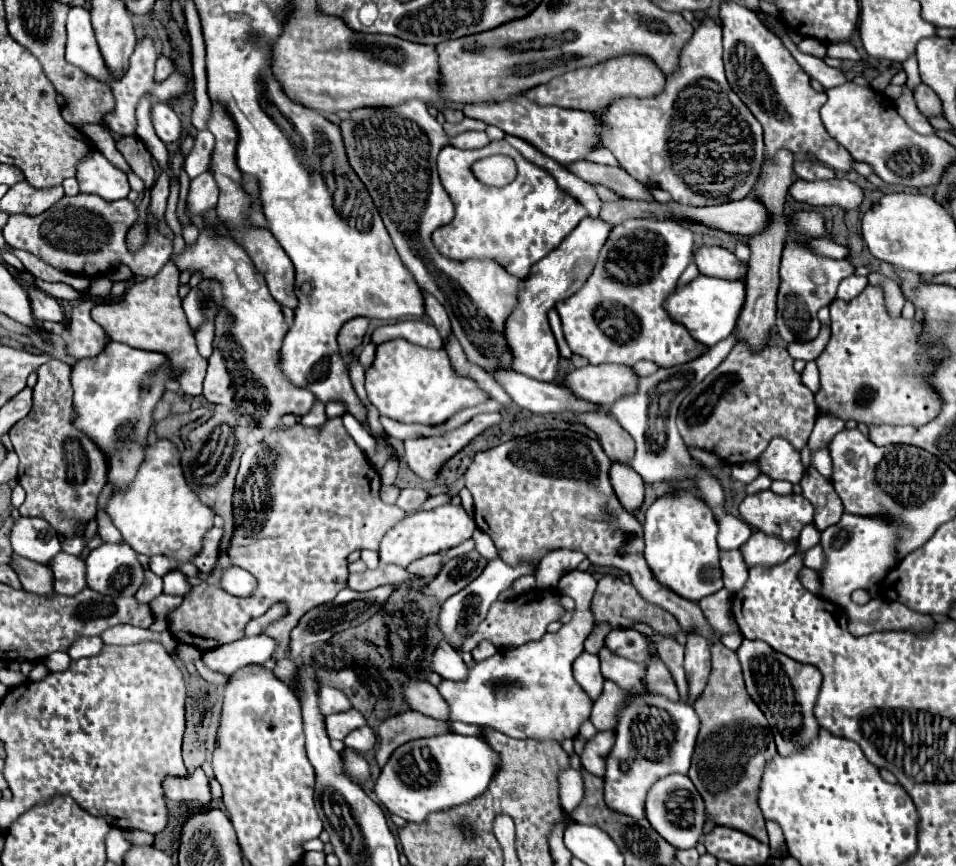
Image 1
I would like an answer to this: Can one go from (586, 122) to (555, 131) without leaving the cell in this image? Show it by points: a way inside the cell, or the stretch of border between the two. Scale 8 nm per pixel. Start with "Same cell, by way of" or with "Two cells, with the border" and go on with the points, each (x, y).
Same cell, by way of (570, 126), (560, 132)

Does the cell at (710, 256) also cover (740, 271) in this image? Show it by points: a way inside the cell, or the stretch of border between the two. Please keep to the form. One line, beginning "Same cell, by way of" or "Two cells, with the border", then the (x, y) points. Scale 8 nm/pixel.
Same cell, by way of (723, 271)

